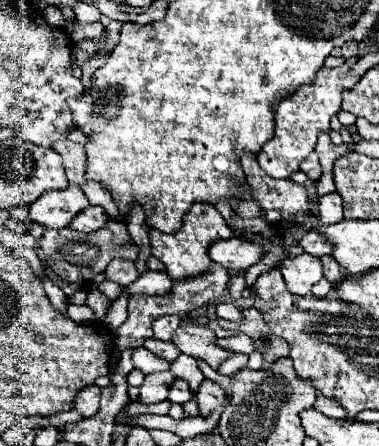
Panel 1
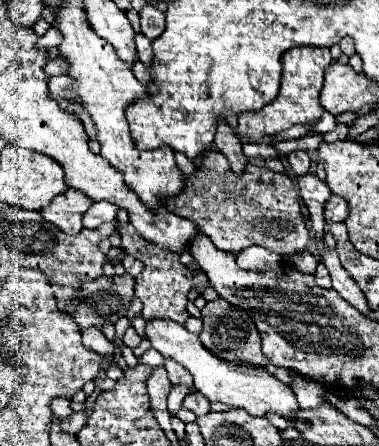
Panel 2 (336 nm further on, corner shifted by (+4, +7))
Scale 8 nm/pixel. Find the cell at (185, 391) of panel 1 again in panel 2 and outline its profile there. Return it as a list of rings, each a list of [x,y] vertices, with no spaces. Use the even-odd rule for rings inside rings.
[[[193,392],[193,394],[189,394],[189,396],[185,398],[183,408],[195,412],[195,416],[205,416],[205,414],[211,412],[211,402],[209,402],[205,396],[201,396],[199,392]]]

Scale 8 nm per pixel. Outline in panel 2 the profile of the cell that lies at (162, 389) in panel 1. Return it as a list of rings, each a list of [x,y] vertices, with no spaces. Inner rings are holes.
[[[173,386],[171,392],[169,392],[169,398],[167,398],[167,408],[169,408],[169,412],[171,412],[171,414],[177,414],[177,410],[179,410],[181,404],[183,404],[183,398],[185,398],[187,394],[191,394],[191,392],[195,392],[195,390],[193,390],[193,388],[185,388],[185,386]]]

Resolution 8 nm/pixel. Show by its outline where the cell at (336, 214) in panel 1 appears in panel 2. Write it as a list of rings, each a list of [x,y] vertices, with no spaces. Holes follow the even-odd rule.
[[[331,196],[325,204],[325,220],[327,224],[333,224],[333,222],[343,222],[349,214],[349,204],[347,200],[339,198],[339,196]]]

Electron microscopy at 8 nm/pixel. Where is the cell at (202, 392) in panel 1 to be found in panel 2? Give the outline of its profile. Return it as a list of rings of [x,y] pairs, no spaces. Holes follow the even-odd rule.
[[[165,358],[163,368],[167,370],[171,384],[185,384],[185,386],[193,388],[193,378],[191,378],[191,376],[189,376],[189,372],[187,372],[185,368],[181,368],[177,362],[173,362],[173,360]]]

